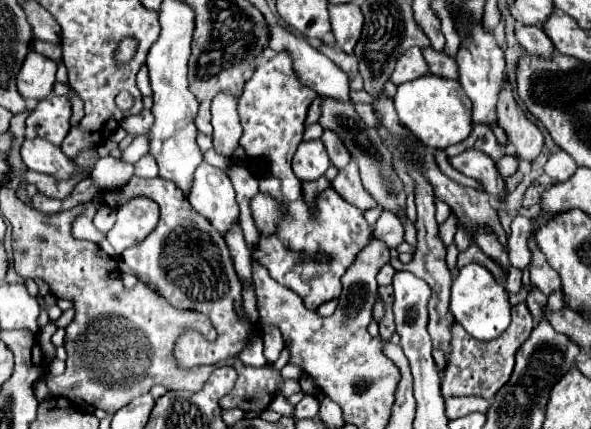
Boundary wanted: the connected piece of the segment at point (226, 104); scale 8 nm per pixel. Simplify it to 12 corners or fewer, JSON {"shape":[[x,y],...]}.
{"shape":[[237,97],[211,103],[213,149],[231,157],[243,133]]}

